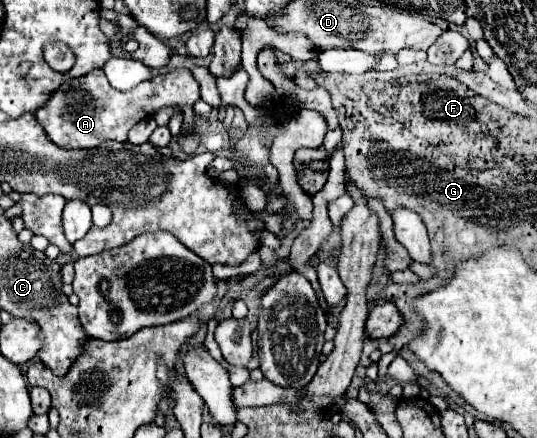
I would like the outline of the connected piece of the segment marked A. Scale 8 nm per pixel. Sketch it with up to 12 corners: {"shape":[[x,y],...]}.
{"shape":[[189,69],[117,91],[103,71],[67,79],[37,111],[61,149],[127,141],[167,105],[199,99]]}

